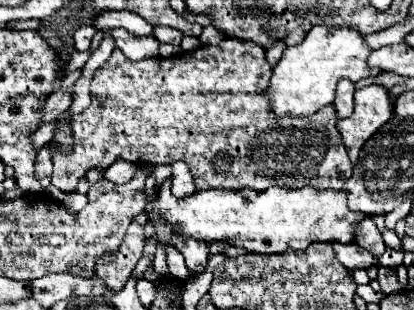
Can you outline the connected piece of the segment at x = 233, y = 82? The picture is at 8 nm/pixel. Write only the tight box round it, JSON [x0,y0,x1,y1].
[50,40,352,190]

